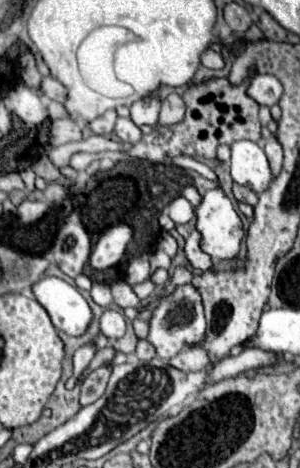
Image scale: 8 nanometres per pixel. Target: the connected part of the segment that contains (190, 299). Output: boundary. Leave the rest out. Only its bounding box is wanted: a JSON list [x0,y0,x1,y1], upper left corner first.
[147,284,205,360]

